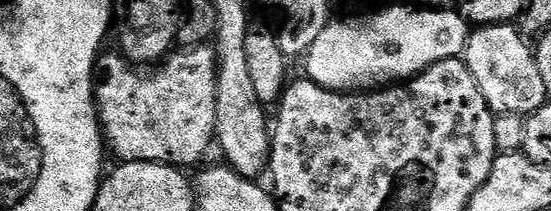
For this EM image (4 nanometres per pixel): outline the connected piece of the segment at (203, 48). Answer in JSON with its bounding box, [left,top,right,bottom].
[94,45,218,169]

